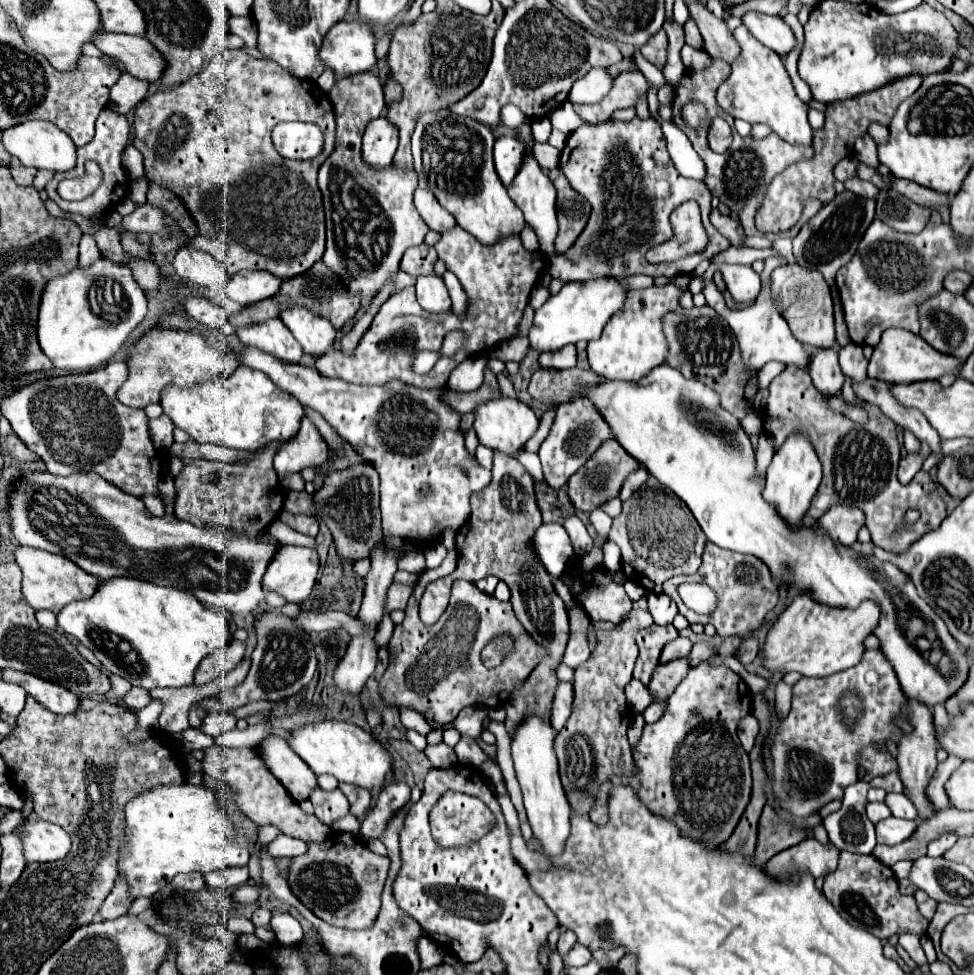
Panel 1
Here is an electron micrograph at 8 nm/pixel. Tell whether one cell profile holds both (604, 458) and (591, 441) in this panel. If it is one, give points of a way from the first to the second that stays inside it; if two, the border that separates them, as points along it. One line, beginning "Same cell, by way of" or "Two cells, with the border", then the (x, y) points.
Two cells, with the border (579, 471), (580, 468), (584, 467), (584, 464), (588, 463), (594, 452), (597, 452), (602, 447), (602, 444), (605, 444), (608, 440), (615, 439)

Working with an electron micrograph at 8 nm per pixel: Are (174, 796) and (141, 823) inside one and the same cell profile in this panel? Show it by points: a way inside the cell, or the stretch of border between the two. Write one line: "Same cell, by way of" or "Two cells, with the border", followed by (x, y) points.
Same cell, by way of (152, 824)

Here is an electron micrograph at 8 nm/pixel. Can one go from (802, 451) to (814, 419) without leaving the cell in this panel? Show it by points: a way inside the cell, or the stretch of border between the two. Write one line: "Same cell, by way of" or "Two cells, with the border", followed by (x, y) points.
Two cells, with the border (775, 451), (778, 451), (790, 436), (802, 435), (812, 444), (822, 463), (823, 480), (812, 500), (811, 509), (807, 513), (808, 519)

